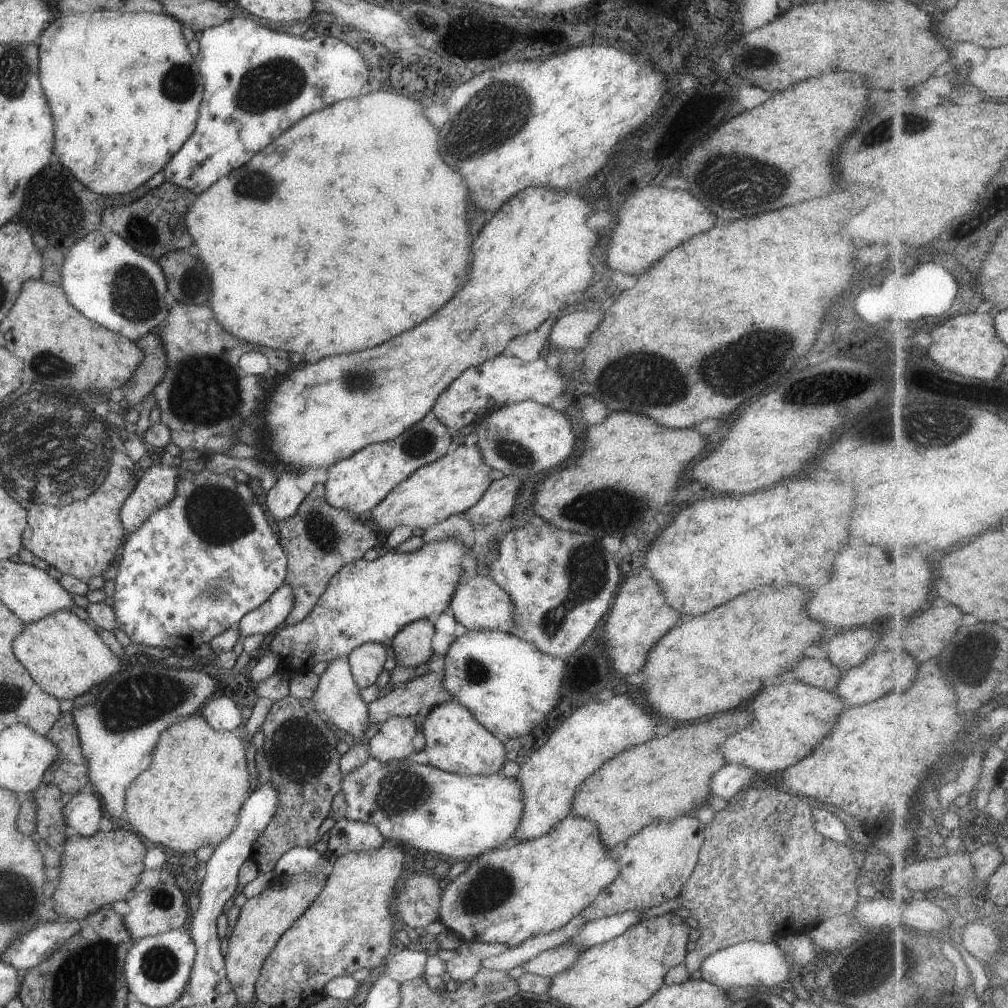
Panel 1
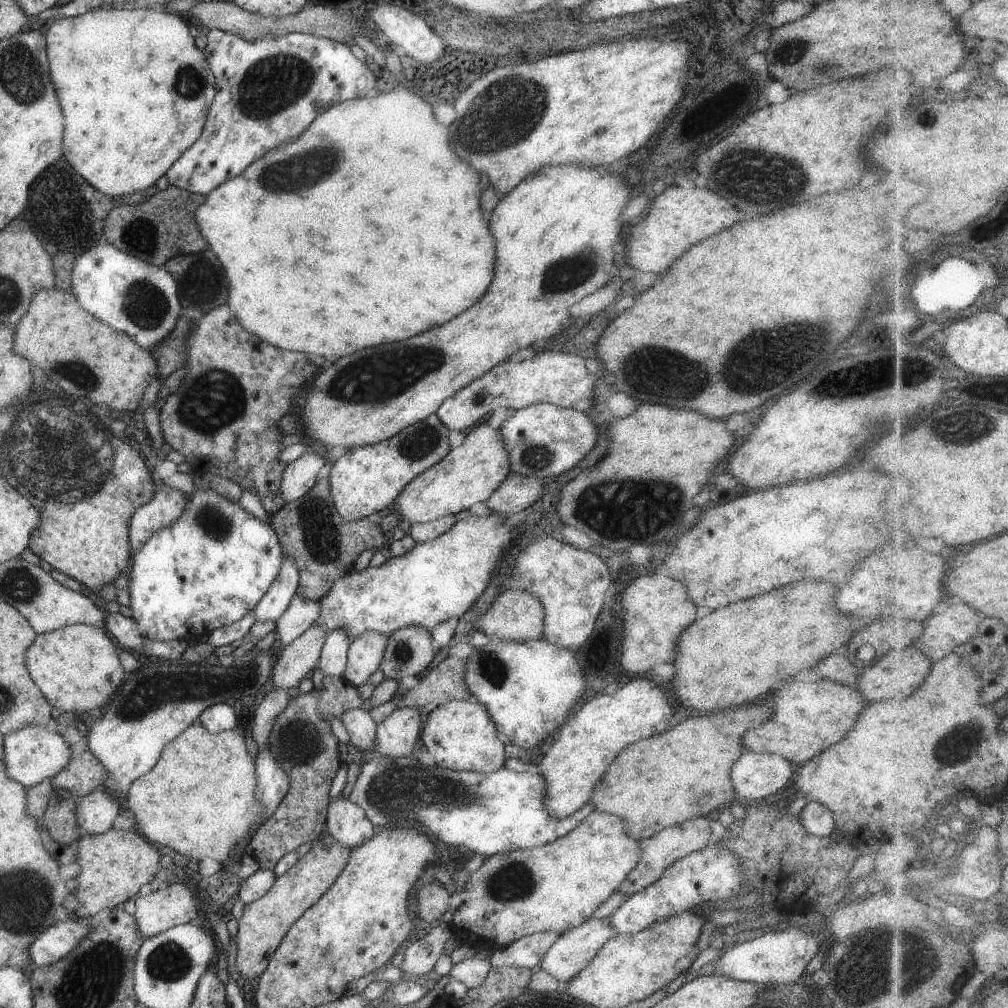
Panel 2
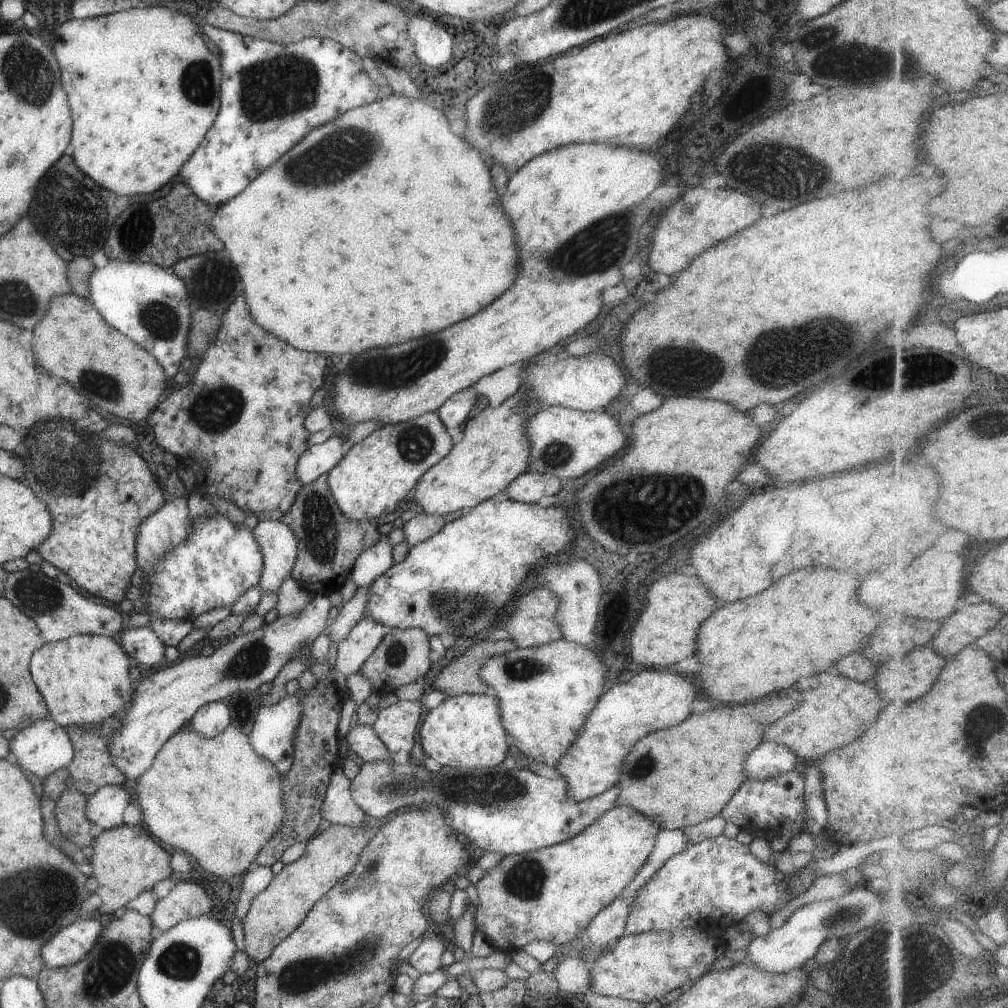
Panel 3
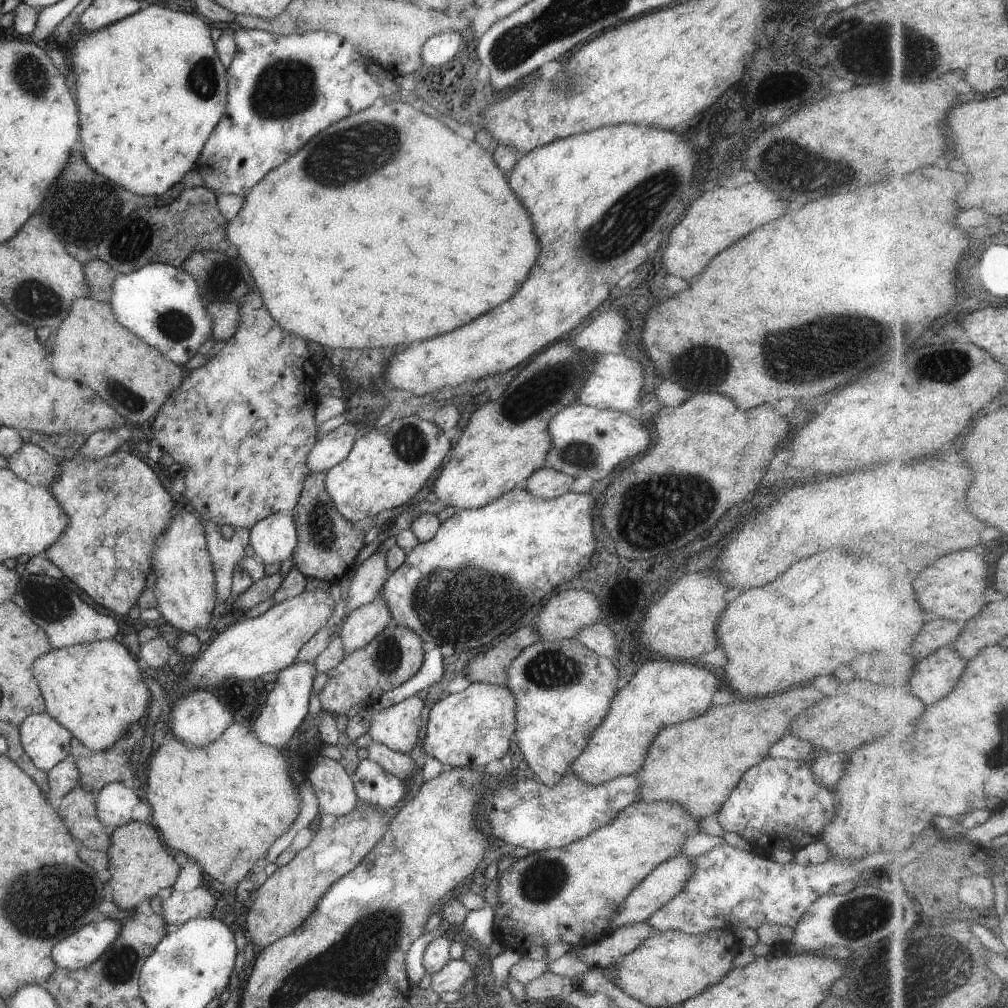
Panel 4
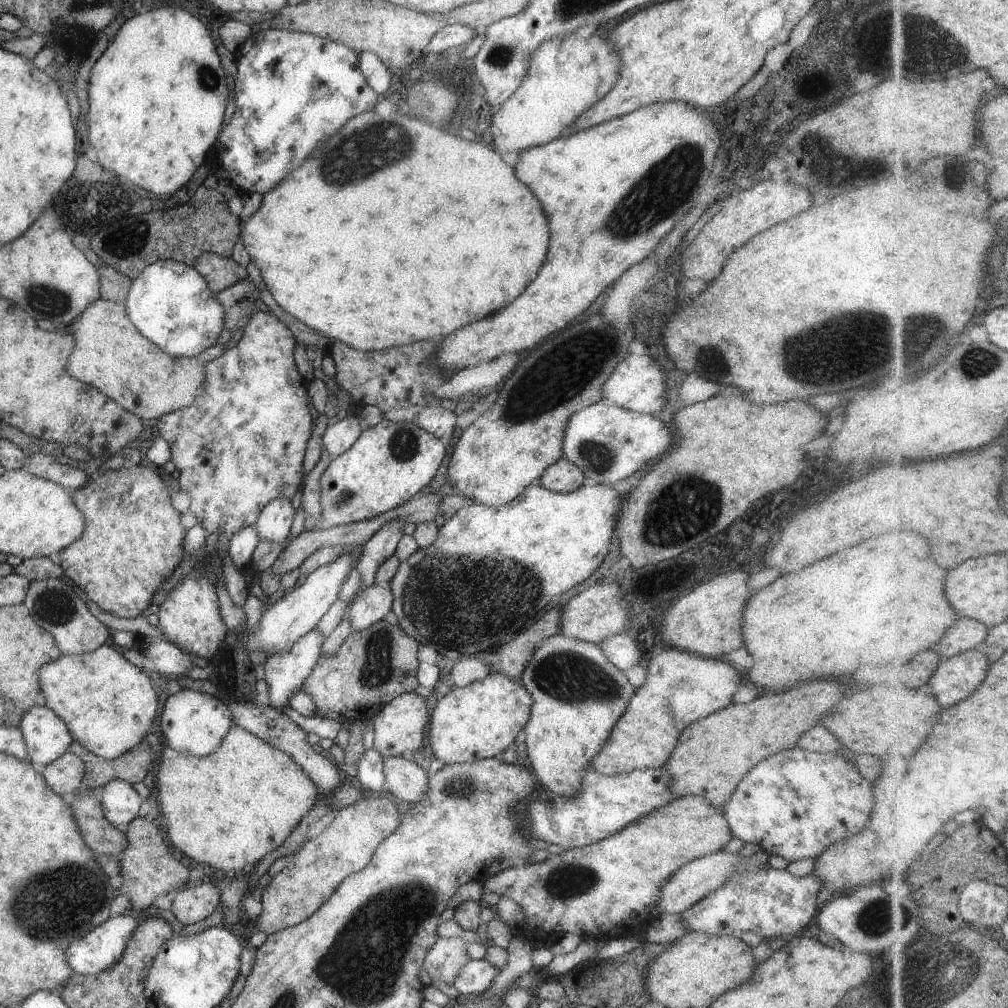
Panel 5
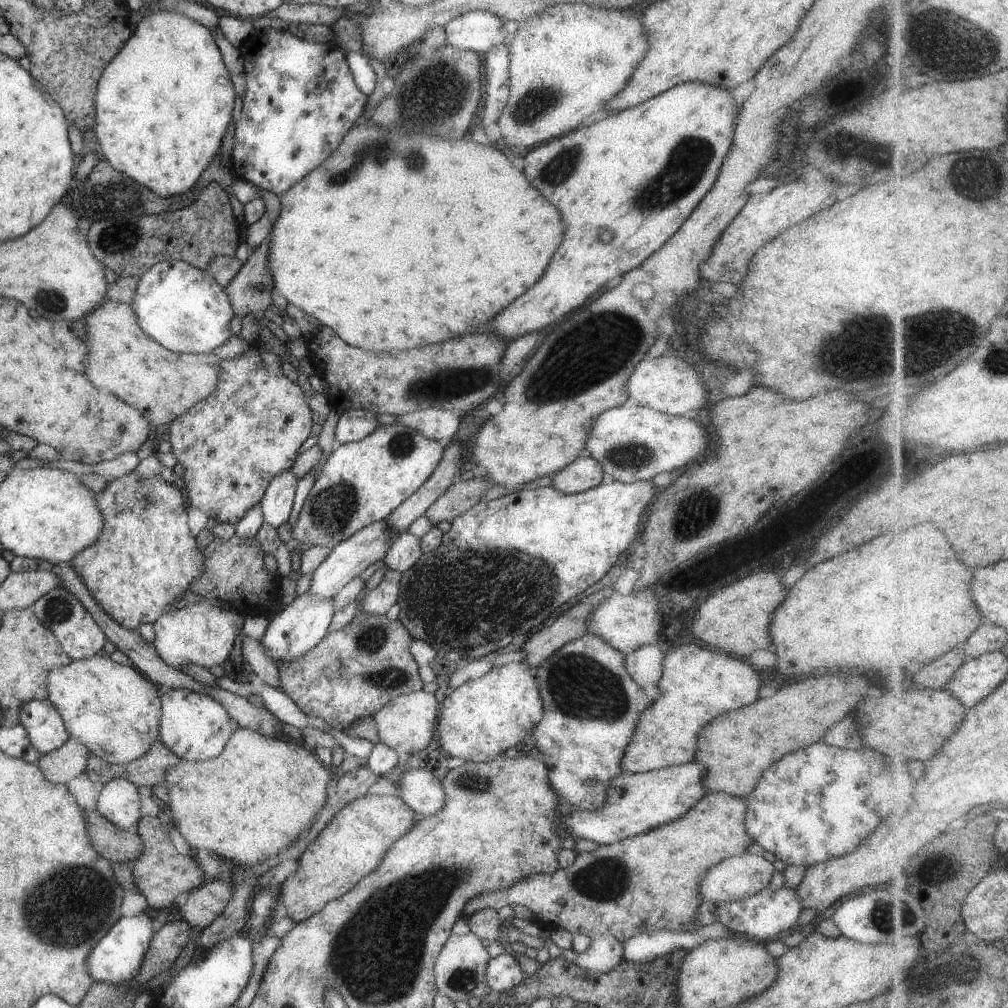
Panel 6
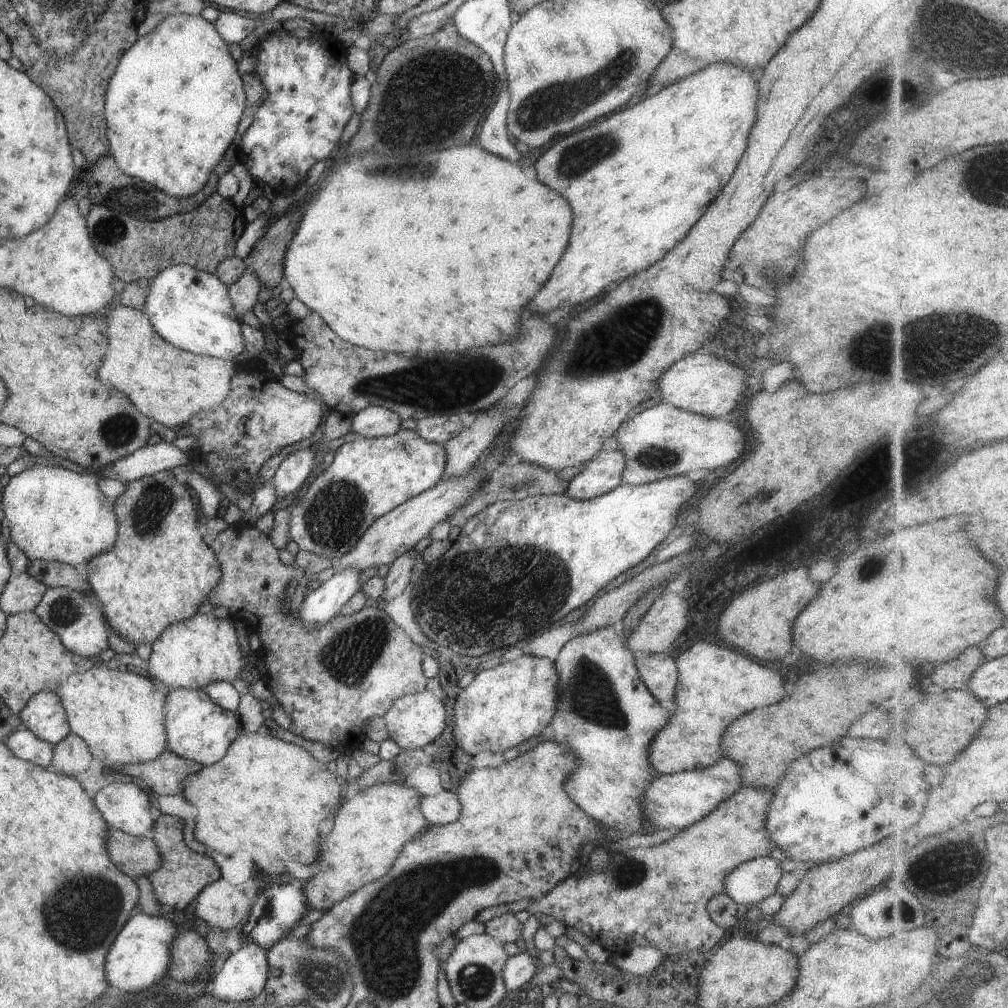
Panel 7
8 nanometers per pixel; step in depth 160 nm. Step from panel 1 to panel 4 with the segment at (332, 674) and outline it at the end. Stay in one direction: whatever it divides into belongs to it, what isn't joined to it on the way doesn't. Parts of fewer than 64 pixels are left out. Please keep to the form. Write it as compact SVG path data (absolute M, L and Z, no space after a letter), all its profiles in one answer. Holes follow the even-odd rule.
M375 549L353 572L345 603L346 615L381 594L381 587L389 573L385 557L385 552ZM371 740L365 748L368 752L367 759L383 767L385 772L396 776L398 779L408 780L414 772L414 762L408 753L398 753Z

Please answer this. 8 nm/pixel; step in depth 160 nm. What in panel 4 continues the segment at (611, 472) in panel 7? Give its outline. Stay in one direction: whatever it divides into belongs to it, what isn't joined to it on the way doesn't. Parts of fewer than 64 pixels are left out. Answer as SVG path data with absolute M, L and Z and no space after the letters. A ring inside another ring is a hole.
M541 466L525 479L525 490L542 499L550 499L566 493L573 480L572 476Z

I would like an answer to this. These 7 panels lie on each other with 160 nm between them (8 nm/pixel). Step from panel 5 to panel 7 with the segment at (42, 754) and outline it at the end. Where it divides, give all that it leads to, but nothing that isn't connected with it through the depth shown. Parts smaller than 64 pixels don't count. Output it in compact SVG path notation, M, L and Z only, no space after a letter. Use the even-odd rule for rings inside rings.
M39 691L32 694L18 715L21 728L30 730L37 738L45 742L49 741L52 746L57 744L57 742L70 732L61 699L53 691Z

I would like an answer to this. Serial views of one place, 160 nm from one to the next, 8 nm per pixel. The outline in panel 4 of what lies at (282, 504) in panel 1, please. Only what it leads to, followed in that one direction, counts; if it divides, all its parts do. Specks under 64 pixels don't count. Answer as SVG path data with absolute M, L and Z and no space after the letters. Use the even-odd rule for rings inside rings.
M345 420L341 425L316 439L305 459L309 472L326 471L343 460L351 450L357 435L355 426Z

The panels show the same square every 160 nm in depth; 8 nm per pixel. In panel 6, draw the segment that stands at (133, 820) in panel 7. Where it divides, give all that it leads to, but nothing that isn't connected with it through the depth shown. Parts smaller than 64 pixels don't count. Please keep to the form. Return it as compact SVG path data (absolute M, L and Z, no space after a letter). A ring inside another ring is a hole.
M114 778L102 786L95 810L116 827L135 831L141 818L139 807L137 787L131 781Z

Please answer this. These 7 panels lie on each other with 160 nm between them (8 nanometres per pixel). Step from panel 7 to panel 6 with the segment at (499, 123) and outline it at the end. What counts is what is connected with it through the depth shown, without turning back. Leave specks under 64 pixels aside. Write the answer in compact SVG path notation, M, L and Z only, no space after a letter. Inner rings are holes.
M509 41L490 48L483 61L483 126L496 122L508 99Z

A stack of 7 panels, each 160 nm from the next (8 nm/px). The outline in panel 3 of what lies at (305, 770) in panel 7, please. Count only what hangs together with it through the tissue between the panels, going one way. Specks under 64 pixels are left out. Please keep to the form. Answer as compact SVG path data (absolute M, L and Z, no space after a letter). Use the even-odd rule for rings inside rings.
M233 725L227 726L222 732L219 732L219 734L212 738L199 736L197 732L191 732L191 730L178 730L178 732L175 732L161 746L157 754L155 754L151 767L147 768L147 771L143 772L135 780L134 791L137 795L137 806L141 810L141 825L151 838L155 841L159 840L161 842L160 845L169 851L184 853L193 863L201 866L209 874L223 876L223 878L246 873L253 865L255 856L261 850L261 846L279 830L279 826L283 822L283 816L285 816L285 808L281 804L281 779L279 778L279 774L275 772L275 768L273 768L271 762L267 762L265 758L261 758L259 754L256 754L251 749L248 736L243 734L243 732L239 732L237 726Z

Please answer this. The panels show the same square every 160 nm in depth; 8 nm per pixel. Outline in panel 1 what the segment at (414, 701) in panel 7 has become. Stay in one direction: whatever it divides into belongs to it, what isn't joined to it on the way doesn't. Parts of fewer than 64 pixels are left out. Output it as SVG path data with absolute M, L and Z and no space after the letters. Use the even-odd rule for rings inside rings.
M392 716L384 720L376 734L368 740L369 756L384 763L407 759L414 751L411 743L414 734L413 717Z

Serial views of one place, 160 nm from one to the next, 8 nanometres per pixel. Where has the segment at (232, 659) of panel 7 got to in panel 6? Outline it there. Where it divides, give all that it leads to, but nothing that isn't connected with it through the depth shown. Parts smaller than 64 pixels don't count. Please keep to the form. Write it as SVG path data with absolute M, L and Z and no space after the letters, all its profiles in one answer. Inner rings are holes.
M206 600L186 604L180 609L169 609L152 624L154 630L153 646L156 655L169 666L183 671L188 665L203 667L222 664L229 656L233 640L240 633L244 618L242 614L225 608L218 609Z

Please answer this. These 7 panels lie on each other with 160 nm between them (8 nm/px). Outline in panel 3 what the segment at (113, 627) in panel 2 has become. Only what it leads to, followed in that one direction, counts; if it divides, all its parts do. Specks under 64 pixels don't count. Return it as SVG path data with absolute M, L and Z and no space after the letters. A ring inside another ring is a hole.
M125 625L116 639L127 656L143 665L155 666L163 658L163 642L150 628L129 628Z

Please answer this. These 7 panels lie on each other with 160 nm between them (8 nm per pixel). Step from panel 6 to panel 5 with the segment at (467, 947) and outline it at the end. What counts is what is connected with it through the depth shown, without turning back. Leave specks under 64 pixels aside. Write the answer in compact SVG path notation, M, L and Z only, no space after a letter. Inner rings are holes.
M438 937L426 952L422 968L431 984L435 981L452 985L458 970L471 960L465 953L465 940L460 937Z

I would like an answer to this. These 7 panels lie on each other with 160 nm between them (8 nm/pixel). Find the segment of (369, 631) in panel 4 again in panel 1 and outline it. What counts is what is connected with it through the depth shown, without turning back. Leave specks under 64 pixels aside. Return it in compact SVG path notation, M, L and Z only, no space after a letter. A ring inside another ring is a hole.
M363 643L356 646L347 656L350 673L358 688L373 685L382 671L385 647L381 643Z

